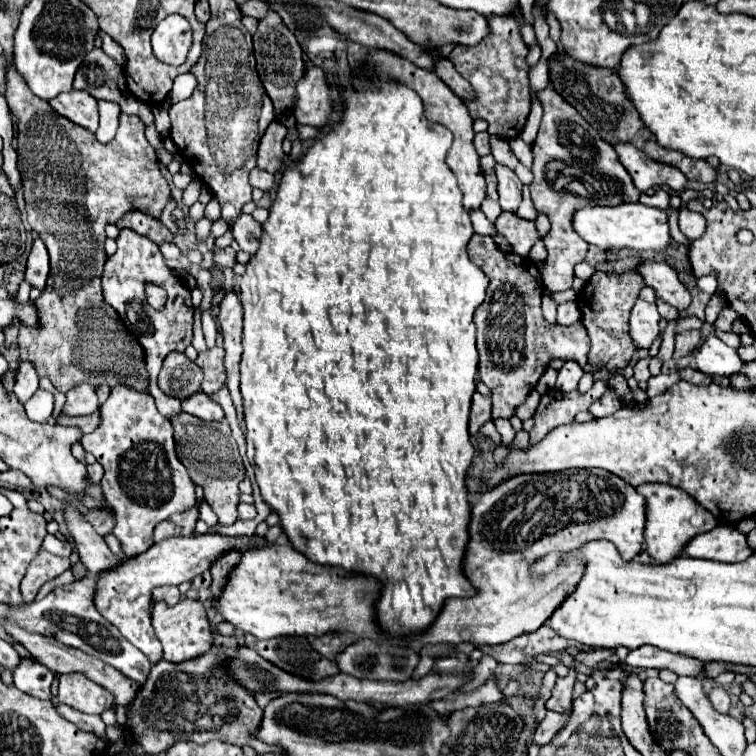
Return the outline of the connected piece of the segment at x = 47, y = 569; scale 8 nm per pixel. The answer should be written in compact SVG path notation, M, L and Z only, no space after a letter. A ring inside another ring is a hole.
M40 548L36 558L30 562L30 566L26 570L26 576L22 580L22 586L20 586L24 602L34 600L44 582L54 580L56 576L60 576L68 568L70 568L70 560L68 558L54 556L54 554L46 552L44 548Z

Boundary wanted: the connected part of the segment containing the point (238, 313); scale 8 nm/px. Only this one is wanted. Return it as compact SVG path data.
M226 292L222 298L222 328L226 332L224 336L224 368L226 368L226 386L230 390L230 396L234 400L234 406L238 410L238 422L242 426L244 410L242 410L242 394L240 394L240 380L238 380L238 364L242 356L242 306L234 292Z

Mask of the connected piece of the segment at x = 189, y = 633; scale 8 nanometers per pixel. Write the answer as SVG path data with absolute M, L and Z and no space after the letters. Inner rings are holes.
M182 600L176 606L168 606L166 602L156 602L152 608L152 626L156 630L156 638L162 642L164 660L168 662L184 662L192 660L212 648L214 634L206 616L202 602L198 600Z

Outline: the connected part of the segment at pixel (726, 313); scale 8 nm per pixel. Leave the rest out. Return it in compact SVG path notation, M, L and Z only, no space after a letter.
M728 305L719 314L714 323L714 327L716 330L719 329L724 332L731 332L732 323L737 317L739 317L739 315L733 310L731 306Z

